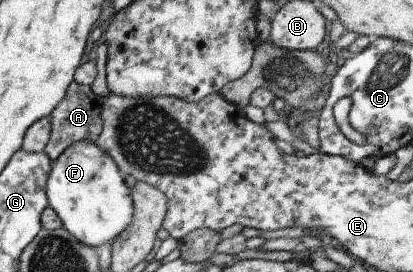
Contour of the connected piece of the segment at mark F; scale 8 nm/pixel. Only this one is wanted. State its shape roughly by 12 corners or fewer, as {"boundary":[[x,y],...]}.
{"boundary":[[90,140],[51,163],[48,206],[96,248],[131,222],[131,190]]}

